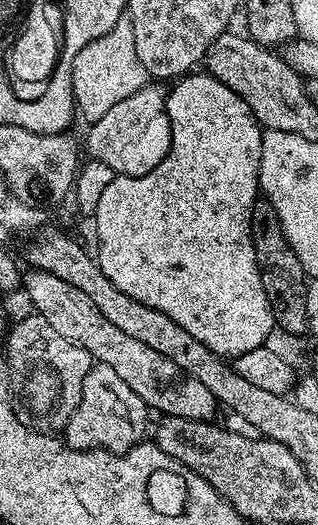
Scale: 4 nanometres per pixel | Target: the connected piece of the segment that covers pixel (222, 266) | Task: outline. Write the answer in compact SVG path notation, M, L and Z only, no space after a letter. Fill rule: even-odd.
M192 71L176 80L172 89L167 93L167 114L171 120L171 150L165 155L165 159L161 159L161 163L153 171L149 171L140 177L124 177L117 175L109 187L101 194L100 203L97 204L97 209L93 216L95 223L95 237L99 240L99 253L97 252L97 260L101 271L105 271L105 279L109 279L109 283L113 283L113 287L117 287L121 291L125 291L125 295L130 295L131 298L137 299L137 303L145 303L145 307L153 307L157 311L161 311L165 315L169 315L169 319L173 319L173 323L177 323L181 327L185 327L185 331L189 331L189 335L193 335L193 339L201 339L201 343L205 343L205 347L209 347L209 351L218 353L224 359L234 359L245 355L245 351L253 351L257 347L267 345L269 339L267 336L271 332L276 332L277 326L273 319L273 311L269 307L269 299L265 295L265 287L261 283L261 275L257 267L257 255L253 251L253 239L251 238L251 212L255 206L257 198L260 196L259 188L259 164L261 163L261 147L263 146L263 129L259 121L253 115L253 111L249 107L249 103L245 103L245 99L241 99L241 95L237 95L237 91L230 89L225 83L218 81L211 73L206 71Z

